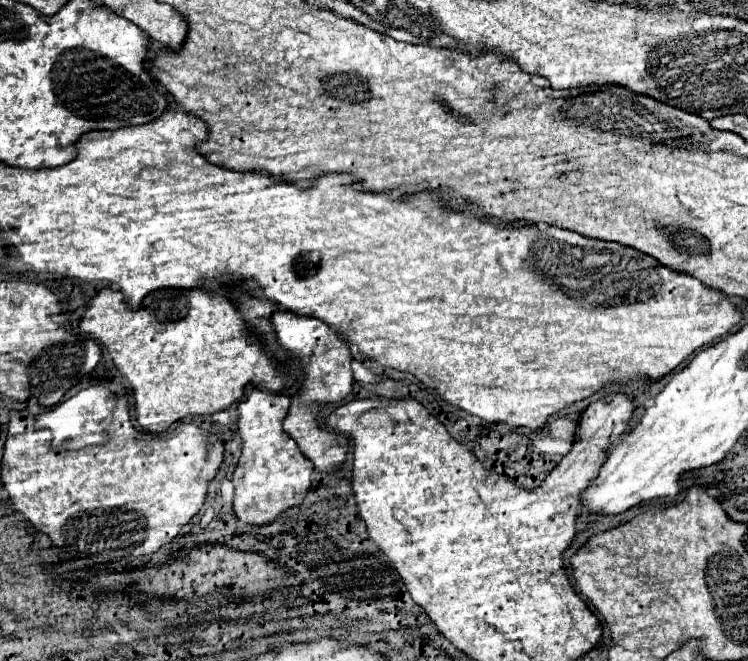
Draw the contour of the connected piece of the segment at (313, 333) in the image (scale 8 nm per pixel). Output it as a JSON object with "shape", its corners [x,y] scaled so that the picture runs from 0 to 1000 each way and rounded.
{"shape":[[[364,472],[361,490],[369,502],[372,520],[393,539],[393,545],[401,551],[401,560],[406,566],[404,584],[396,593],[396,599],[390,599],[390,611],[380,632],[380,654],[398,669],[406,690],[417,696],[417,702],[425,711],[441,714],[460,699],[465,666],[463,660],[452,660],[447,654],[422,648],[425,644],[422,635],[430,611],[452,608],[463,602],[471,590],[473,569],[468,560],[468,545],[471,545],[468,526],[463,526],[463,520],[452,514],[452,507],[439,492],[421,481],[388,475],[388,472]]]}

